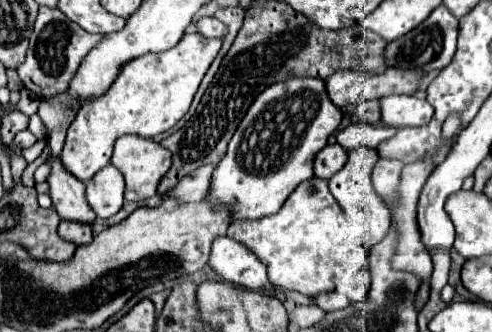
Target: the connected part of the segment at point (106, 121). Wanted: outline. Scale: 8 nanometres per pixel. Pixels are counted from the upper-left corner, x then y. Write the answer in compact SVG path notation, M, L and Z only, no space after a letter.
M190 33L164 53L146 53L122 65L114 83L102 97L86 99L82 103L60 153L64 167L86 183L110 163L112 145L118 137L132 133L150 139L174 127L186 115L194 93L220 47L222 39L206 39L200 33Z

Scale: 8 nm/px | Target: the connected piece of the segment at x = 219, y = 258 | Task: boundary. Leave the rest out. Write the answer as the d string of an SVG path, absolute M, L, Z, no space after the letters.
M224 235L216 237L212 243L212 253L208 265L224 281L232 281L250 289L276 289L268 281L264 263L240 241Z

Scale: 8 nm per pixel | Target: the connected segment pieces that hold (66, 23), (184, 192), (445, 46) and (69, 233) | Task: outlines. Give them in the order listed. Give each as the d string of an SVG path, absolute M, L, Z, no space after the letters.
M42 5L38 11L38 17L36 17L36 23L34 23L32 37L30 37L26 61L16 69L18 77L22 79L24 87L40 99L58 95L68 89L72 77L76 75L76 69L80 67L80 61L102 39L104 39L102 33L84 31L80 25L76 25L72 19L68 19L60 9L48 9L46 5Z
M204 165L196 169L196 173L190 173L188 177L184 177L168 195L184 203L204 201L208 197L208 185L212 183L212 169L216 169L216 165Z
M440 5L434 13L430 13L428 21L424 25L412 29L412 33L406 33L404 37L388 43L386 49L386 63L396 65L400 69L422 69L426 73L434 69L444 69L452 55L456 53L456 39L458 39L458 19L446 9L446 5Z
M60 221L58 227L60 237L74 241L76 245L84 245L92 241L92 225L80 225L80 223L72 223L72 221Z

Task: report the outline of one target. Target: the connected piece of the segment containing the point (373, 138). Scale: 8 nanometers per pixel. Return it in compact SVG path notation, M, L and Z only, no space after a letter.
M356 123L350 125L346 129L342 129L336 139L344 149L354 149L354 147L370 147L376 149L382 141L386 141L388 137L396 135L398 127L386 127L386 125L368 125L368 123Z

